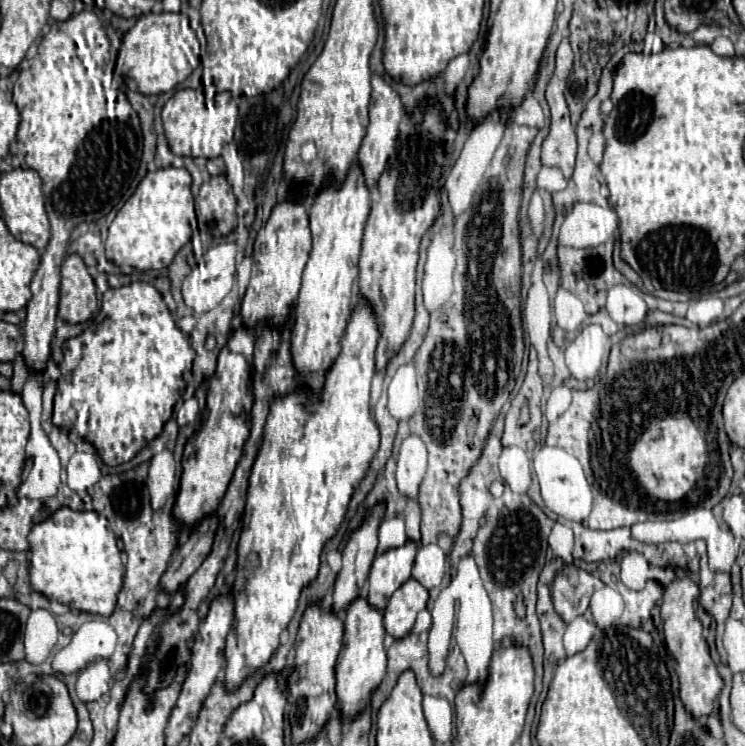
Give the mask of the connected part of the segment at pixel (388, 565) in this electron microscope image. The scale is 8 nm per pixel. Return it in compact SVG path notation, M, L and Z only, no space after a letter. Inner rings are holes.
M408 541L402 547L390 549L374 559L368 577L368 603L374 609L382 611L392 593L410 579L414 557L416 545Z

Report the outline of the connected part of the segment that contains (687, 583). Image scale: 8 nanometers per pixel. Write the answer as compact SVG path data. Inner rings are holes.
M674 579L668 587L664 587L662 599L662 621L664 621L664 641L670 655L676 659L676 673L680 681L680 699L688 713L694 713L694 719L708 717L714 709L714 703L724 687L722 677L716 671L716 665L710 657L708 643L702 637L702 625L696 619L696 601L698 601L698 585L690 579Z

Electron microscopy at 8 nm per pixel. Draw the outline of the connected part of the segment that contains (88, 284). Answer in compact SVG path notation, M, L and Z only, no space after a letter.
M68 255L62 263L58 317L66 323L84 323L98 311L96 285L80 255Z

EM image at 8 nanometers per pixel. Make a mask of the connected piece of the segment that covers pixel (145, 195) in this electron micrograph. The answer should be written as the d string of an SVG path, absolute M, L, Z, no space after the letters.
M158 169L148 173L136 193L124 203L116 219L110 225L108 239L104 243L106 257L114 265L130 265L138 271L164 269L172 263L174 255L190 241L190 219L196 218L194 199L190 193L192 177L186 169Z

